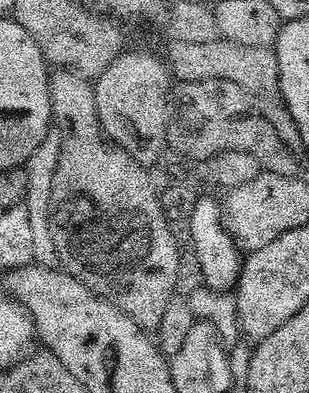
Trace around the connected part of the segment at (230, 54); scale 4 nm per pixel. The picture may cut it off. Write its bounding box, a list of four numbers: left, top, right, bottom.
[166,40,280,99]

